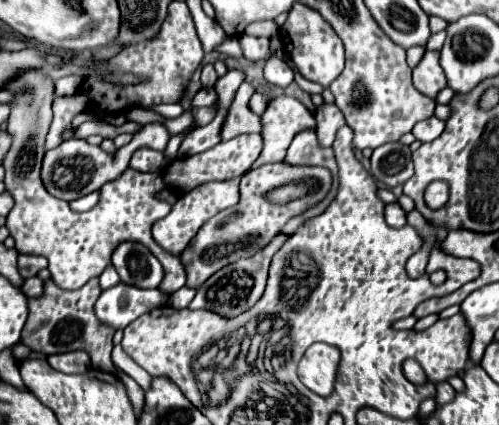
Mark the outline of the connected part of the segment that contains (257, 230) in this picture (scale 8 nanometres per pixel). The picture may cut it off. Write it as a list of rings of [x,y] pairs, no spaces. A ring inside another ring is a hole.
[[[277,162],[277,164],[261,166],[257,170],[249,170],[241,178],[241,202],[233,208],[227,208],[227,210],[219,212],[207,224],[203,224],[203,228],[199,228],[199,232],[191,240],[191,244],[181,252],[181,260],[183,260],[183,266],[187,270],[187,286],[189,288],[199,288],[207,278],[211,278],[221,268],[233,264],[235,260],[249,258],[255,252],[263,250],[281,232],[281,228],[291,218],[303,214],[309,208],[313,208],[315,204],[319,204],[329,194],[331,180],[333,180],[331,172],[323,166],[291,166],[287,162]],[[305,176],[317,178],[321,182],[321,188],[319,188],[317,194],[303,196],[303,198],[293,200],[285,206],[275,206],[275,204],[269,204],[267,200],[263,200],[265,190],[271,190],[271,188],[283,184],[283,182],[299,180],[299,178],[305,178]]]

